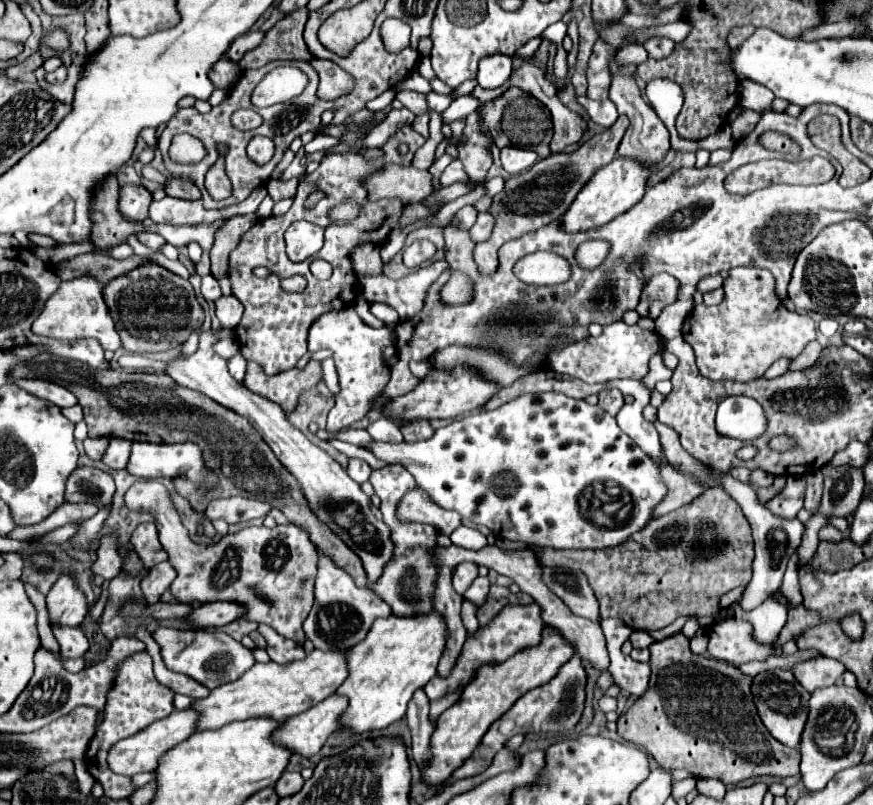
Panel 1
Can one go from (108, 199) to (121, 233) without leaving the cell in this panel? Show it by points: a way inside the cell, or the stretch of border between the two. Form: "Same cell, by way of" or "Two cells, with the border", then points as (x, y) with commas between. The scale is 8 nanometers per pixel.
Same cell, by way of (117, 228)

